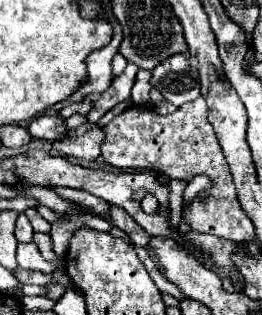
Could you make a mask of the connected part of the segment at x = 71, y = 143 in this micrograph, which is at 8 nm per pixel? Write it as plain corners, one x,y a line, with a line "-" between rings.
81,124
71,130
67,140
53,142
53,148
65,156
73,156
79,160
97,160
101,156
101,144
105,140
105,132
97,124

